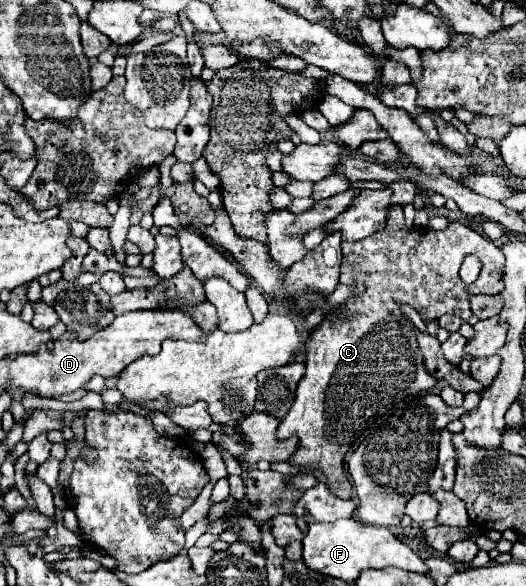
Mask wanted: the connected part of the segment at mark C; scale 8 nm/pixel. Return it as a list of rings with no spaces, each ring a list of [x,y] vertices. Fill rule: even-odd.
[[[389,207],[389,217],[387,217],[387,225],[385,225],[383,231],[377,231],[377,233],[373,233],[371,237],[365,237],[365,239],[361,239],[361,241],[342,241],[341,249],[343,256],[341,260],[341,283],[343,283],[343,285],[351,285],[351,287],[357,285],[357,283],[363,283],[363,285],[365,285],[365,293],[363,293],[361,297],[347,299],[347,301],[339,307],[339,311],[337,311],[335,315],[331,315],[329,319],[323,319],[323,323],[321,323],[319,327],[315,327],[313,333],[309,335],[309,339],[307,339],[307,343],[305,343],[305,353],[307,353],[305,367],[307,367],[307,371],[305,371],[305,375],[303,375],[303,379],[301,379],[297,391],[295,391],[293,407],[289,409],[289,413],[285,415],[285,419],[281,421],[281,425],[279,425],[279,429],[277,429],[277,437],[279,437],[279,439],[287,439],[287,437],[291,437],[291,435],[297,435],[297,437],[301,439],[301,443],[299,443],[299,447],[297,447],[297,451],[293,453],[293,457],[291,457],[289,463],[291,463],[291,465],[303,465],[303,467],[309,467],[309,469],[321,469],[321,471],[325,473],[325,477],[327,477],[329,489],[331,489],[337,497],[349,499],[349,487],[351,487],[351,483],[349,483],[349,477],[347,477],[347,473],[345,473],[345,469],[343,469],[343,459],[345,459],[345,453],[349,451],[349,447],[359,439],[359,433],[361,433],[361,427],[359,427],[359,425],[361,425],[361,419],[383,419],[383,421],[375,421],[375,425],[373,425],[373,431],[375,431],[375,427],[381,427],[381,423],[385,423],[385,419],[389,419],[389,415],[391,415],[391,405],[393,405],[393,409],[395,409],[397,405],[403,403],[403,399],[407,399],[407,397],[411,397],[411,395],[421,395],[423,391],[431,389],[431,387],[437,383],[437,379],[425,369],[423,355],[421,355],[421,351],[419,351],[419,347],[417,347],[415,329],[413,329],[411,321],[401,313],[399,305],[409,305],[409,307],[413,307],[425,321],[437,321],[437,319],[439,319],[441,315],[445,315],[445,313],[459,315],[463,321],[467,321],[467,319],[471,317],[469,299],[471,299],[473,295],[477,295],[477,293],[483,293],[483,295],[497,295],[497,293],[503,291],[501,267],[505,265],[505,255],[503,255],[503,251],[501,251],[495,243],[491,243],[489,239],[481,237],[477,231],[473,231],[473,229],[461,225],[459,221],[453,221],[445,231],[433,231],[433,229],[429,229],[429,227],[413,227],[413,229],[409,229],[409,227],[405,225],[403,209],[401,209],[401,207]],[[471,253],[475,253],[475,255],[479,257],[479,261],[483,263],[483,269],[481,269],[481,275],[477,277],[475,283],[465,285],[465,283],[459,279],[459,267],[461,267],[463,259],[465,259],[467,255],[471,255]],[[393,397],[397,397],[397,405],[391,401]]]

